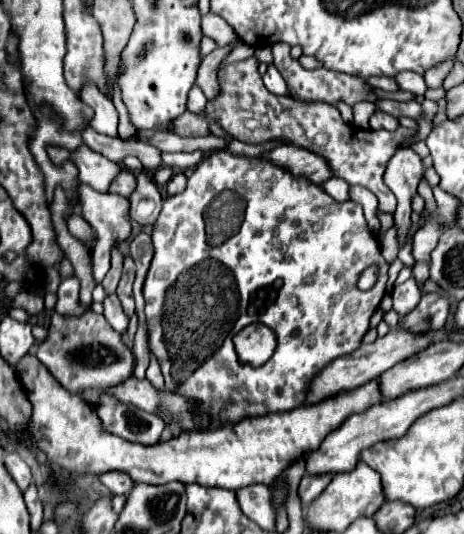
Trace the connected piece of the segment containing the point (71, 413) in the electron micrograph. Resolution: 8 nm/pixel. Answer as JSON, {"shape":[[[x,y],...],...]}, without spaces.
{"shape":[[[34,354],[24,356],[24,360],[16,366],[16,372],[28,392],[28,398],[32,400],[32,420],[28,426],[32,444],[44,452],[52,468],[62,468],[70,474],[102,474],[120,470],[130,474],[132,480],[148,484],[182,482],[218,486],[226,490],[238,490],[250,484],[272,486],[282,472],[298,462],[298,458],[304,458],[306,452],[318,450],[322,440],[332,430],[340,428],[348,416],[382,402],[382,388],[378,380],[372,380],[360,388],[340,392],[322,402],[306,404],[304,408],[296,408],[286,414],[256,416],[216,430],[182,432],[172,440],[144,446],[120,440],[108,432],[104,434],[96,410],[80,396],[72,396],[68,390],[60,388],[60,384],[52,380],[48,368],[44,368]]]}

